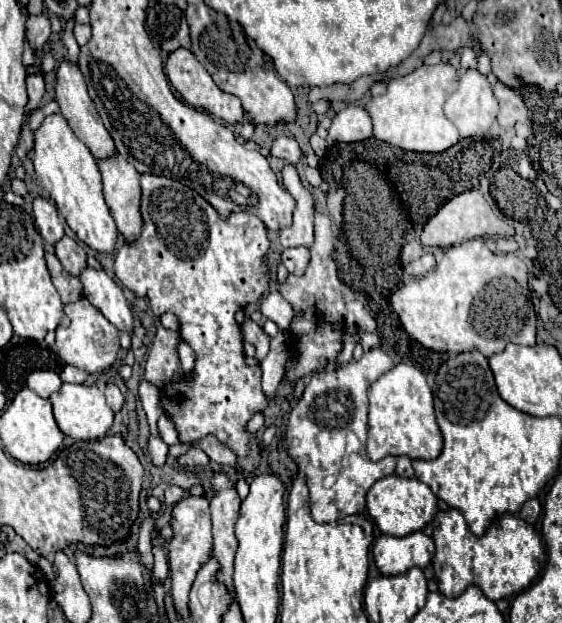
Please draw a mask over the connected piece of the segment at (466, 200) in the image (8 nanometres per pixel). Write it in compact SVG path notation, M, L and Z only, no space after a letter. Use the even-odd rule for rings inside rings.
M471 189L471 191L465 191L457 197L453 197L451 201L447 201L431 219L429 223L425 225L423 233L421 233L421 243L425 247L449 247L453 243L459 243L459 241L465 241L465 239L475 239L475 237L493 237L493 235L503 235L503 237L513 237L513 229L507 221L499 219L493 209L489 207L489 203L485 201L485 197Z

